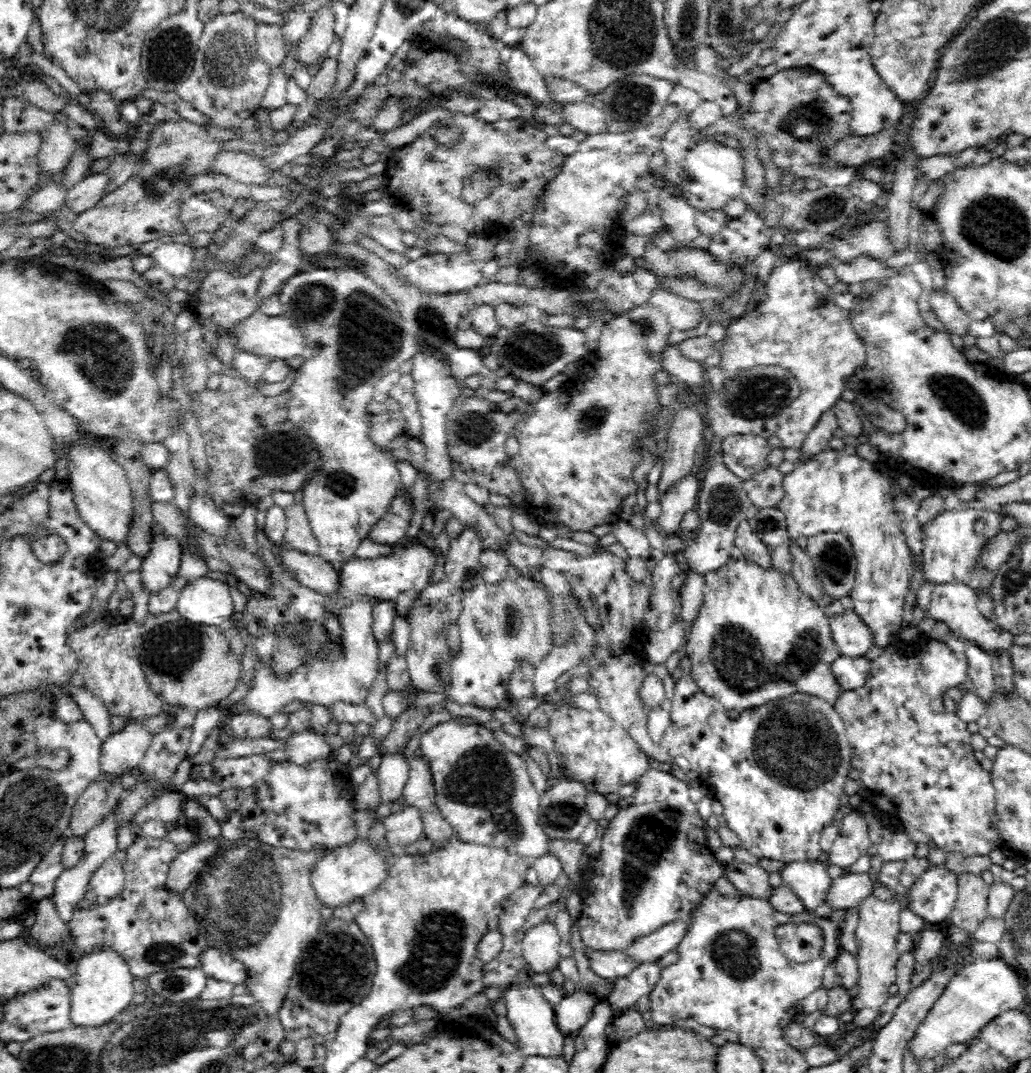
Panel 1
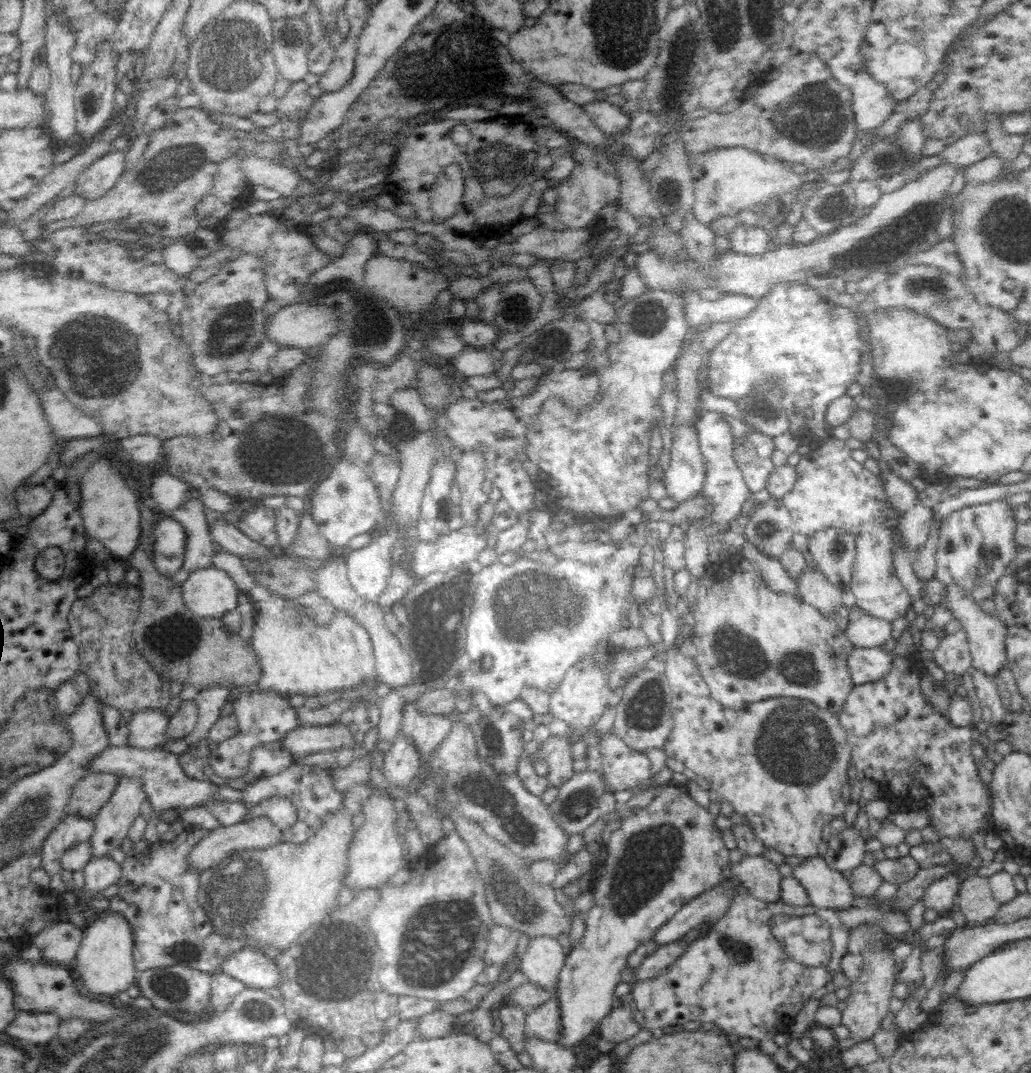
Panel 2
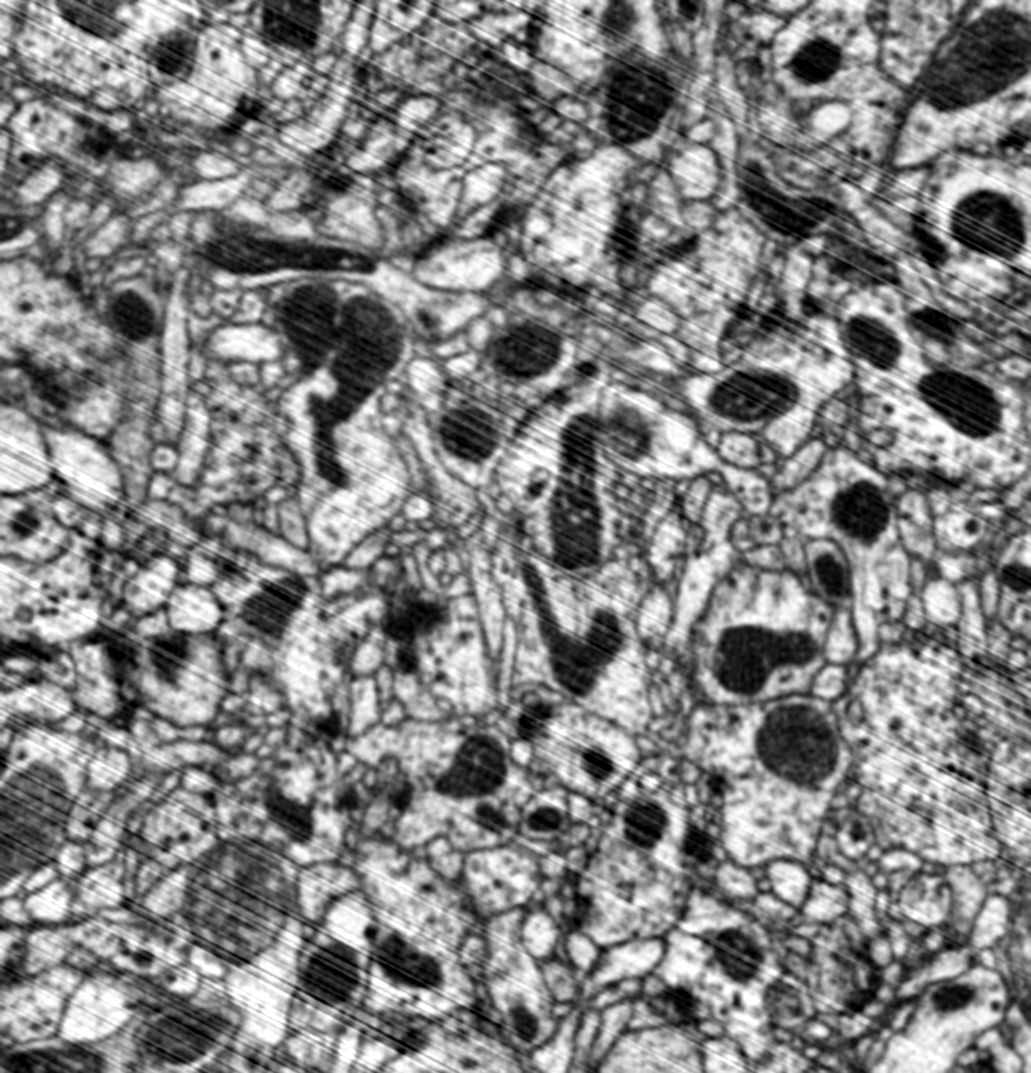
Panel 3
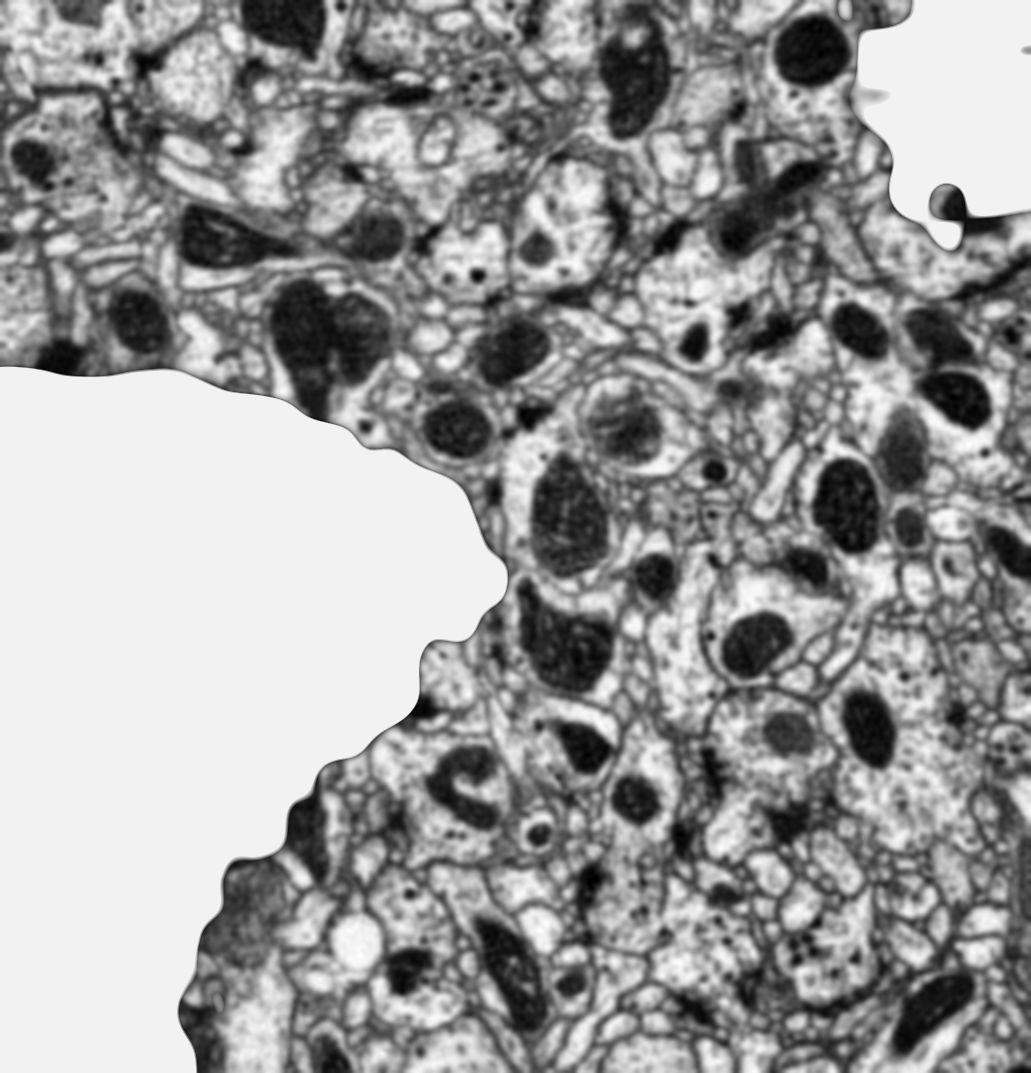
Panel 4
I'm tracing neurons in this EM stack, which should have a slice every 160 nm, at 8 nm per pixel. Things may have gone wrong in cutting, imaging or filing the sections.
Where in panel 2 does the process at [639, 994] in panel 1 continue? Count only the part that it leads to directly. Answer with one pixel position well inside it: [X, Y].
[657, 963]

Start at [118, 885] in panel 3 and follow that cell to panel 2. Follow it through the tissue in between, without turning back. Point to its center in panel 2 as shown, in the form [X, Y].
[99, 874]

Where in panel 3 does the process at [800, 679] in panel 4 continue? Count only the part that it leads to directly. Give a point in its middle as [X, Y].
[832, 681]

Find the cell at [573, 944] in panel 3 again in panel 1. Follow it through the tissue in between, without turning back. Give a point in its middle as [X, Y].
[614, 965]

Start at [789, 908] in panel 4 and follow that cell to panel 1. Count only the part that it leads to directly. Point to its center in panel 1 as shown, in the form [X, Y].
[846, 893]

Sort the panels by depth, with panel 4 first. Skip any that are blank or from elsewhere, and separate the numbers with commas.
4, 3, 1, 2

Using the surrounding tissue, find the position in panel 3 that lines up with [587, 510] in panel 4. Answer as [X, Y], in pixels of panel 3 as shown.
[594, 519]

